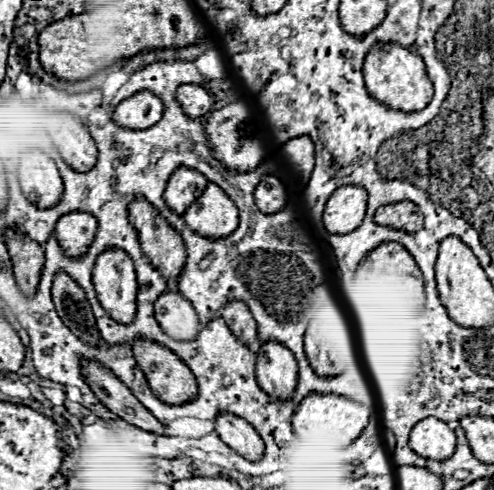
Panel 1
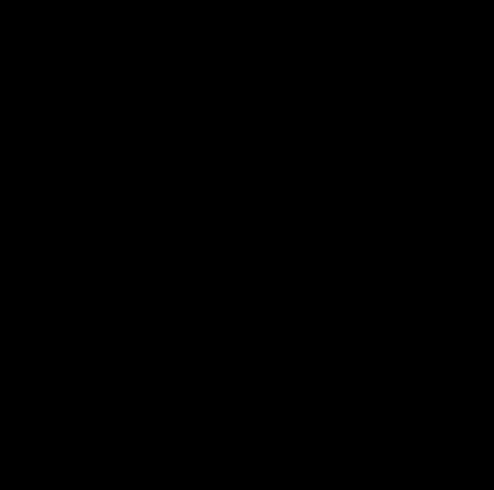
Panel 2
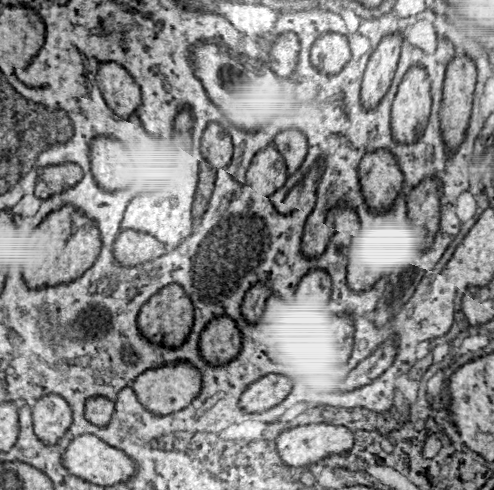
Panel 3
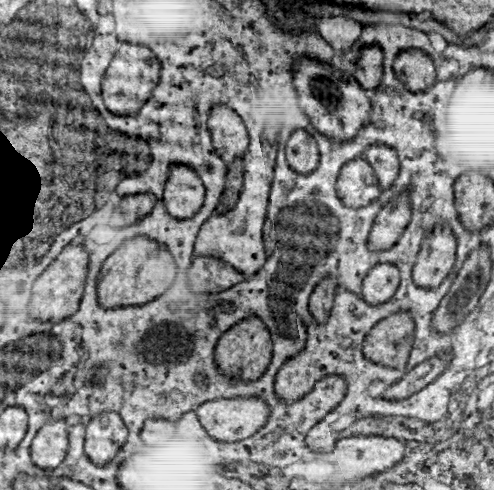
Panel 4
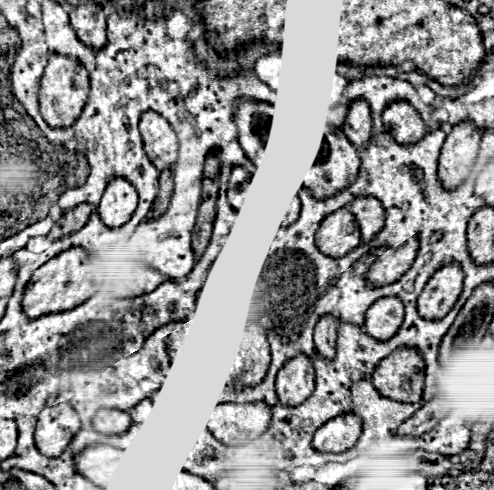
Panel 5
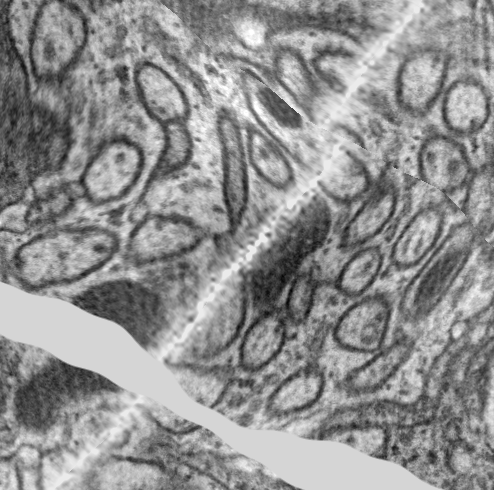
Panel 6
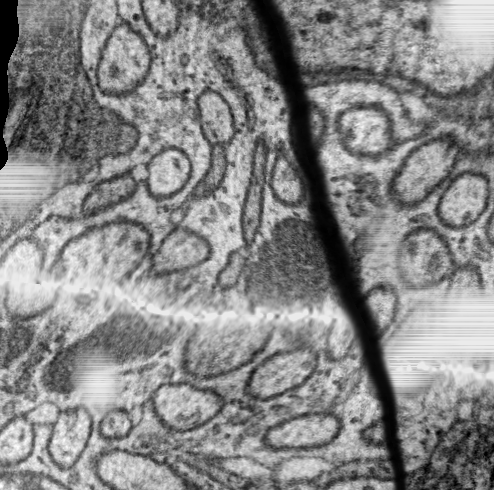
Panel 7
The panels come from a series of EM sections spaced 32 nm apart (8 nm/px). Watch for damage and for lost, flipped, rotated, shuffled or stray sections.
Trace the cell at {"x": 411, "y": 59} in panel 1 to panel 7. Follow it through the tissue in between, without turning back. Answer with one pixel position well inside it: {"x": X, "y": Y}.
{"x": 125, "y": 59}

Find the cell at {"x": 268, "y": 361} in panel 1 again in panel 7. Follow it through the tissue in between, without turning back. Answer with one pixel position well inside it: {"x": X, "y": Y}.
{"x": 283, "y": 372}

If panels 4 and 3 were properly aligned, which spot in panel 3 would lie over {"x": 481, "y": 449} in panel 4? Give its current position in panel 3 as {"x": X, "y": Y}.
{"x": 437, "y": 441}

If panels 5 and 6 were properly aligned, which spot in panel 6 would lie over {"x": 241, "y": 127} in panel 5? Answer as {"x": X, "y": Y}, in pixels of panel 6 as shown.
{"x": 249, "y": 95}

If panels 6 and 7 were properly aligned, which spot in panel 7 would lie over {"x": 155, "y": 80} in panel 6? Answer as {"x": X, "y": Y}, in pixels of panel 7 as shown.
{"x": 212, "y": 103}

